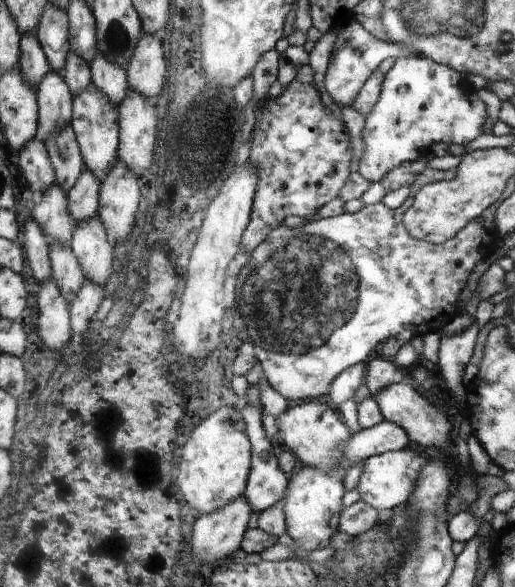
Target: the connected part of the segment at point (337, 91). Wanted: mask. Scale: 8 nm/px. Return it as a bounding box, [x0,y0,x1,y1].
[324,19,420,109]

